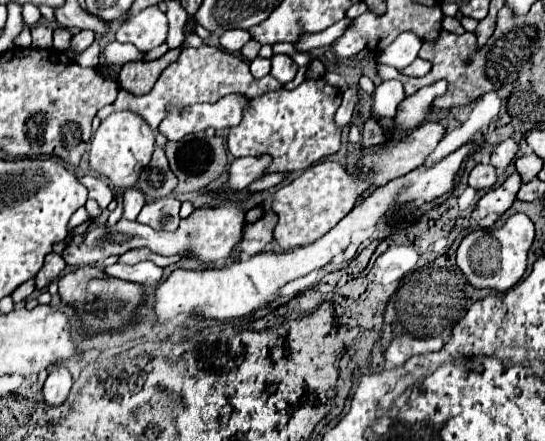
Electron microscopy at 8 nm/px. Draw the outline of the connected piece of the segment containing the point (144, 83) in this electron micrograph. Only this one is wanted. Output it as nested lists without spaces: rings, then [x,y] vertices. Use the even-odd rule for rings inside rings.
[[[176,47],[176,49],[168,49],[168,53],[156,61],[132,61],[132,63],[122,65],[118,73],[118,85],[126,89],[128,93],[142,95],[146,89],[154,87],[160,73],[170,63],[174,63],[180,53],[182,53],[182,47]]]

